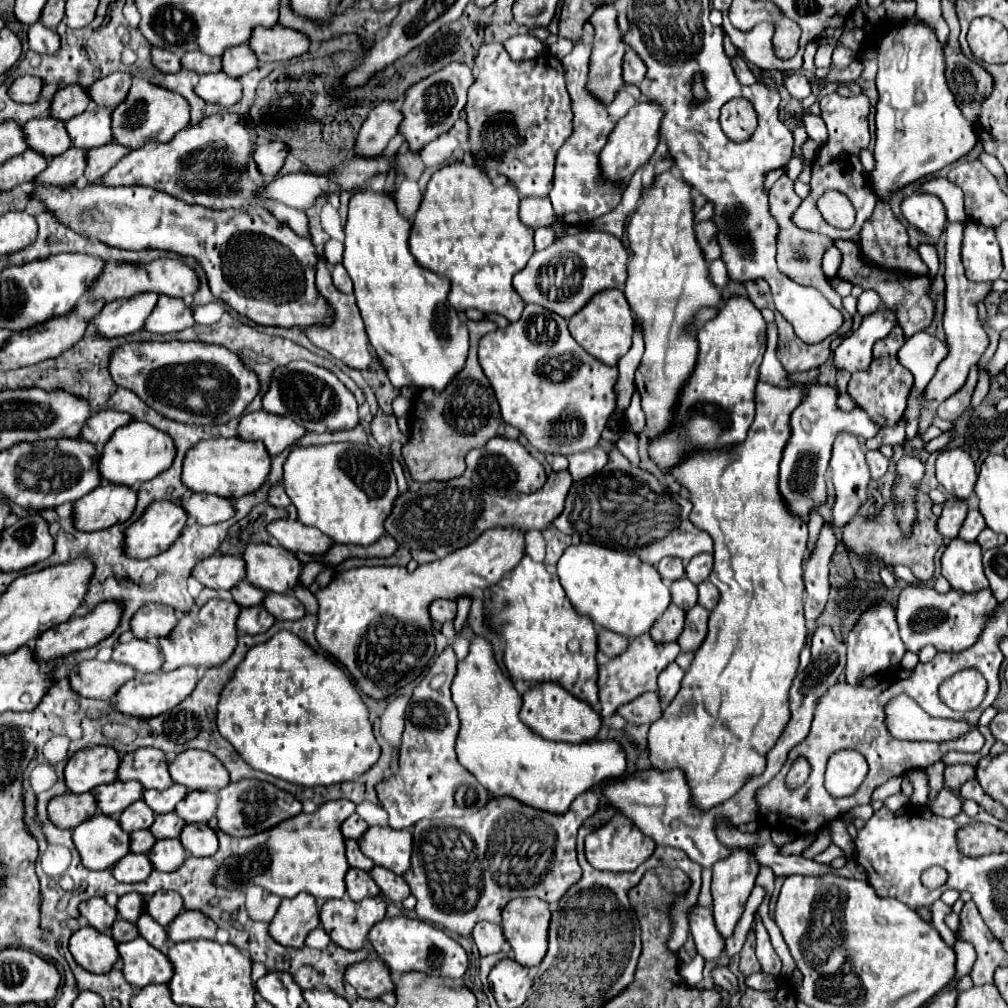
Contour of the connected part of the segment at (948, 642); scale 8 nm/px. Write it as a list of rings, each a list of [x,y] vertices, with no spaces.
[[[909,585],[901,591],[897,601],[897,623],[899,635],[905,647],[913,653],[919,653],[921,647],[933,643],[937,651],[963,651],[971,647],[985,627],[985,621],[997,611],[999,603],[993,599],[991,589],[983,589],[977,593],[949,591],[939,595],[935,589],[925,585]]]

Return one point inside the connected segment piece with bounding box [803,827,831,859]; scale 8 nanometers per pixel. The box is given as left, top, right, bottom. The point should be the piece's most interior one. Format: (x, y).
(823, 840)

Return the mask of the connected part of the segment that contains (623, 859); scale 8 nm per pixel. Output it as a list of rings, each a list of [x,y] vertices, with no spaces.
[[[623,815],[613,817],[605,827],[589,833],[585,837],[585,857],[587,861],[599,871],[635,871],[651,853],[653,853],[653,839],[645,837],[629,819]]]

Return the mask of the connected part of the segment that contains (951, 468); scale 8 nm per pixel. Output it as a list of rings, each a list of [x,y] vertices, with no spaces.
[[[963,449],[943,451],[937,457],[937,481],[957,499],[969,499],[977,481],[977,469],[971,455]]]

